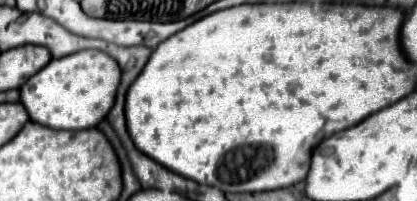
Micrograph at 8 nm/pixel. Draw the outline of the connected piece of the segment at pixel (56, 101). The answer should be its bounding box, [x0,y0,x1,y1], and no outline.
[19,50,121,130]

